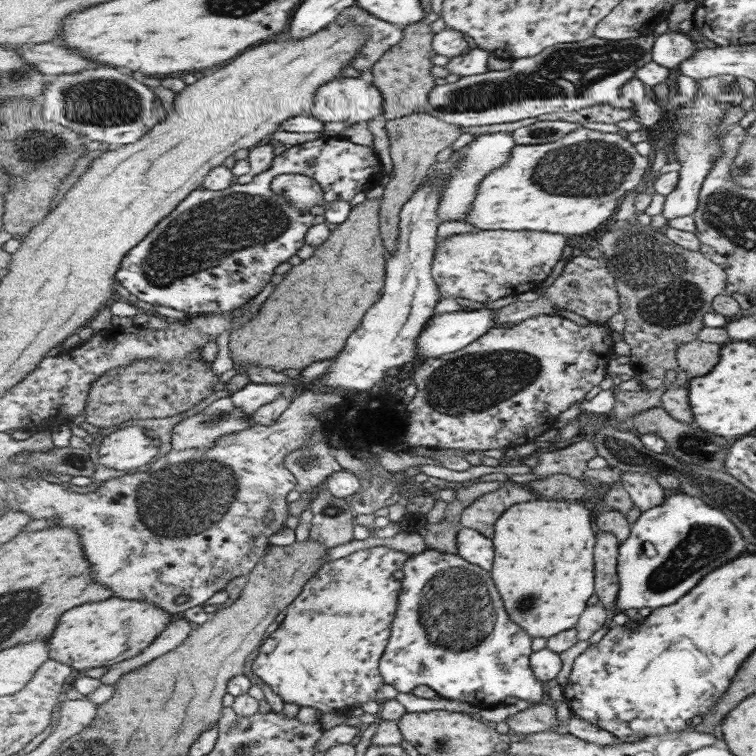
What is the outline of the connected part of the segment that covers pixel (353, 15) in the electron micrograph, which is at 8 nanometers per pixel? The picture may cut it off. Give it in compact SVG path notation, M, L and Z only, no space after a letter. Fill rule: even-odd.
M357 2L342 10L338 18L340 20L354 20L356 24L360 24L368 30L366 32L368 34L366 43L360 48L360 53L350 64L363 76L369 76L377 61L388 50L398 46L404 37L404 29L381 20L362 6L357 5Z

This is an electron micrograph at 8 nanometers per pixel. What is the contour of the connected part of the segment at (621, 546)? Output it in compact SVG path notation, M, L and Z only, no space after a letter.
M675 491L668 493L659 506L640 512L637 520L630 525L627 538L618 544L619 584L622 586L619 600L616 600L616 605L620 608L618 612L636 608L645 613L673 604L687 590L691 590L691 586L703 574L707 574L707 570L713 570L715 566L721 566L737 554L744 553L747 542L743 540L740 532L726 516L719 515L716 508L701 502L699 497L679 495Z

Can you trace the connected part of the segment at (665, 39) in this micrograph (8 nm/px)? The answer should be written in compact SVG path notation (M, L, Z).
M664 32L655 35L651 58L653 62L671 69L679 66L680 62L687 60L702 44L695 42L684 34Z

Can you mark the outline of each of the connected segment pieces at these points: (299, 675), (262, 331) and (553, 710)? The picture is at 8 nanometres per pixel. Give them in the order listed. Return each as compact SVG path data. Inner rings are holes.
M371 546L367 549L355 550L354 553L345 557L327 561L304 586L301 596L287 608L287 620L281 624L281 628L278 627L273 633L268 635L267 641L262 645L262 649L258 651L257 657L252 664L254 675L260 677L263 683L267 684L283 703L293 703L299 708L303 706L311 707L321 712L321 714L335 713L341 708L353 707L353 704L361 707L366 702L373 701L378 703L381 701L379 688L386 683L380 670L380 663L393 633L394 620L396 614L398 614L400 594L402 594L402 579L393 578L393 574L397 570L403 571L406 562L411 557L411 553L398 551L390 546Z
M379 197L353 207L348 220L332 232L328 241L316 247L311 257L290 268L287 278L275 286L275 292L260 306L261 310L252 321L231 332L229 354L238 371L245 371L251 363L272 368L275 372L283 372L285 368L302 371L314 362L337 357L346 348L349 337L360 327L367 310L379 301L377 294L381 294L386 285L388 250L381 230L381 202L382 197Z
M550 701L539 703L533 708L527 708L527 710L523 710L523 712L503 721L507 721L516 734L524 735L532 735L560 726L557 708Z

